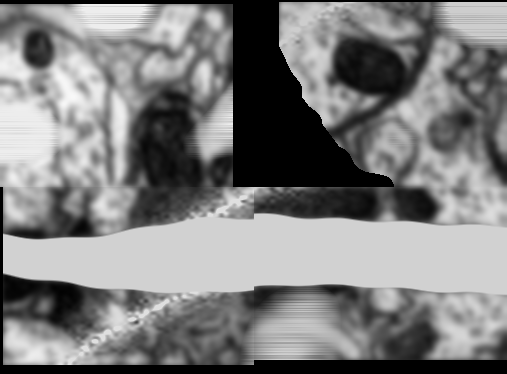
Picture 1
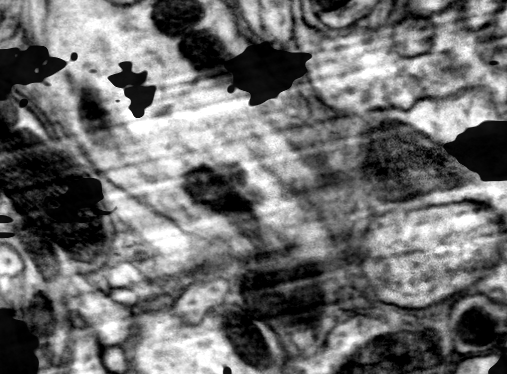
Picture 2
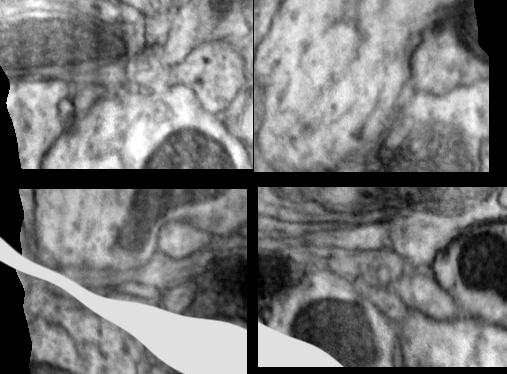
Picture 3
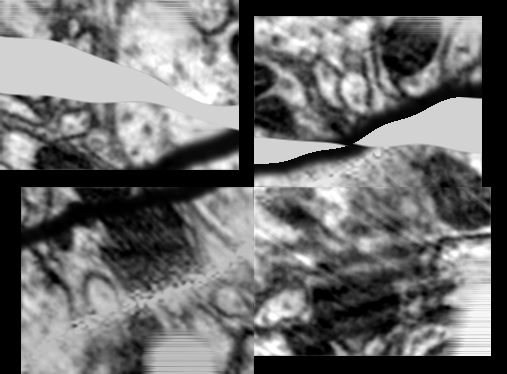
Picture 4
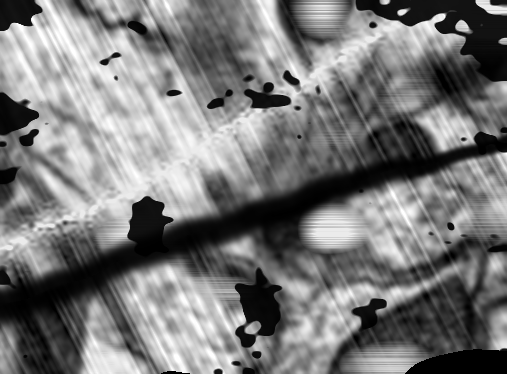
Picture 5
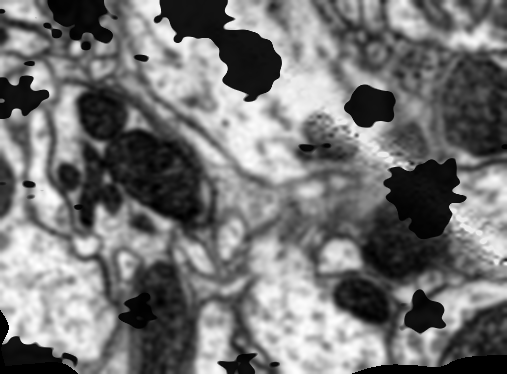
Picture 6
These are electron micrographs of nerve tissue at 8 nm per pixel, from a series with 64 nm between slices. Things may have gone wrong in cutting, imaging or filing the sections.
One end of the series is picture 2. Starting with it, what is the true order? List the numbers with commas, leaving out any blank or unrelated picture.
2, 4, 6, 1, 5, 3

